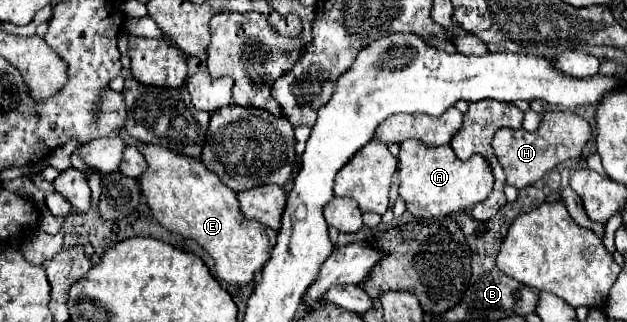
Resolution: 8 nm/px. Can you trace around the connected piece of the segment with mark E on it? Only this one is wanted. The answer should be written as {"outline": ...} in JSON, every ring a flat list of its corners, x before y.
{"outline":[[138,144,138,150,148,162,146,172,140,176,140,194,146,198,152,216,164,228,196,240,214,258,220,280,234,286,252,282,256,270,262,270,270,258,264,226,242,214,236,194,208,172,200,160,160,144]]}

